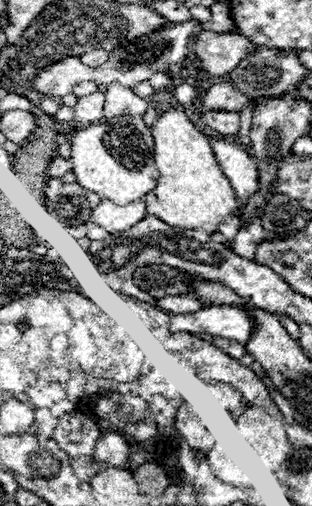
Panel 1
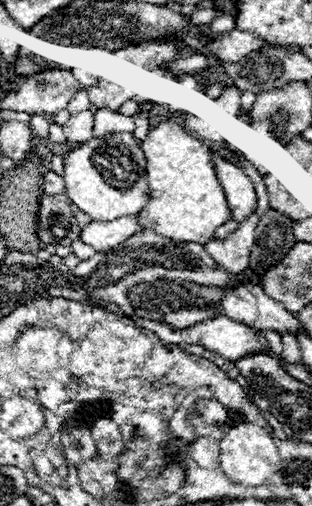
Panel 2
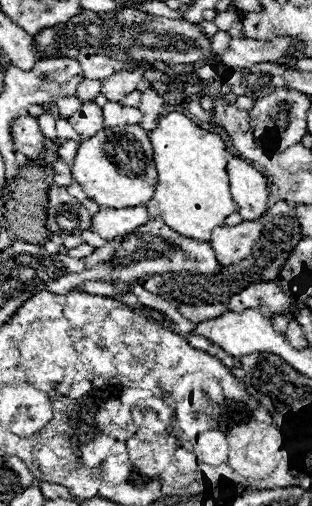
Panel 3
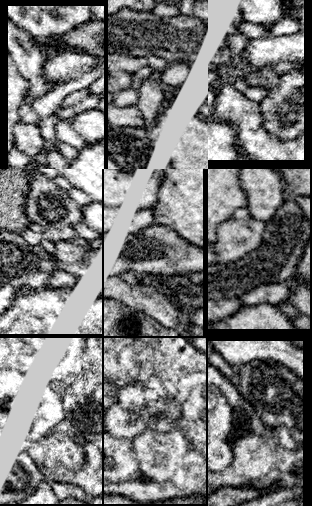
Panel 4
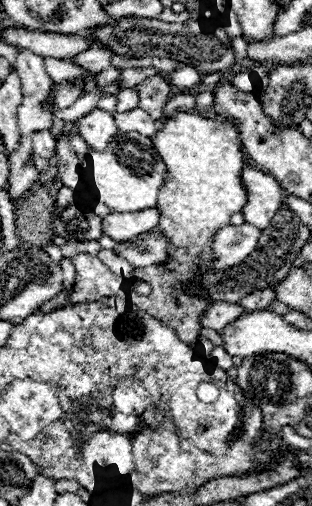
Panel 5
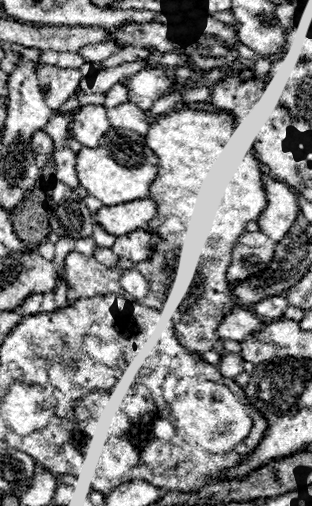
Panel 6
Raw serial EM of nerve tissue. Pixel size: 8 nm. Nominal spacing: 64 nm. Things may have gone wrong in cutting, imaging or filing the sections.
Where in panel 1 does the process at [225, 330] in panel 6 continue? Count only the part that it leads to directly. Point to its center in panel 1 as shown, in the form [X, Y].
[179, 304]

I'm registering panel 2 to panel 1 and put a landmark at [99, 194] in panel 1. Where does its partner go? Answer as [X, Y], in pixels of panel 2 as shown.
[85, 213]

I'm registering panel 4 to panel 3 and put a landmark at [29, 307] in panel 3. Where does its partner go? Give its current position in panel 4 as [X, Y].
[13, 297]

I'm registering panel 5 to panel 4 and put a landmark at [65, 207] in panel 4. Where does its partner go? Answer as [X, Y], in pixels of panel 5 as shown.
[83, 218]

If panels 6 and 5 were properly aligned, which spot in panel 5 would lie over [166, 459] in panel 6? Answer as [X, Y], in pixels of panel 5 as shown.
[161, 456]

